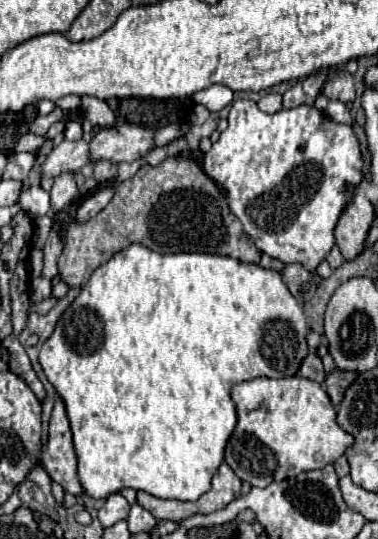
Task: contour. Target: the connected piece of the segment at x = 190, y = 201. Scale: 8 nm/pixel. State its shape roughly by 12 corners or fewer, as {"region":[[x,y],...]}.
{"region":[[181,156],[143,164],[85,224],[71,288],[129,244],[259,262],[217,184]]}

